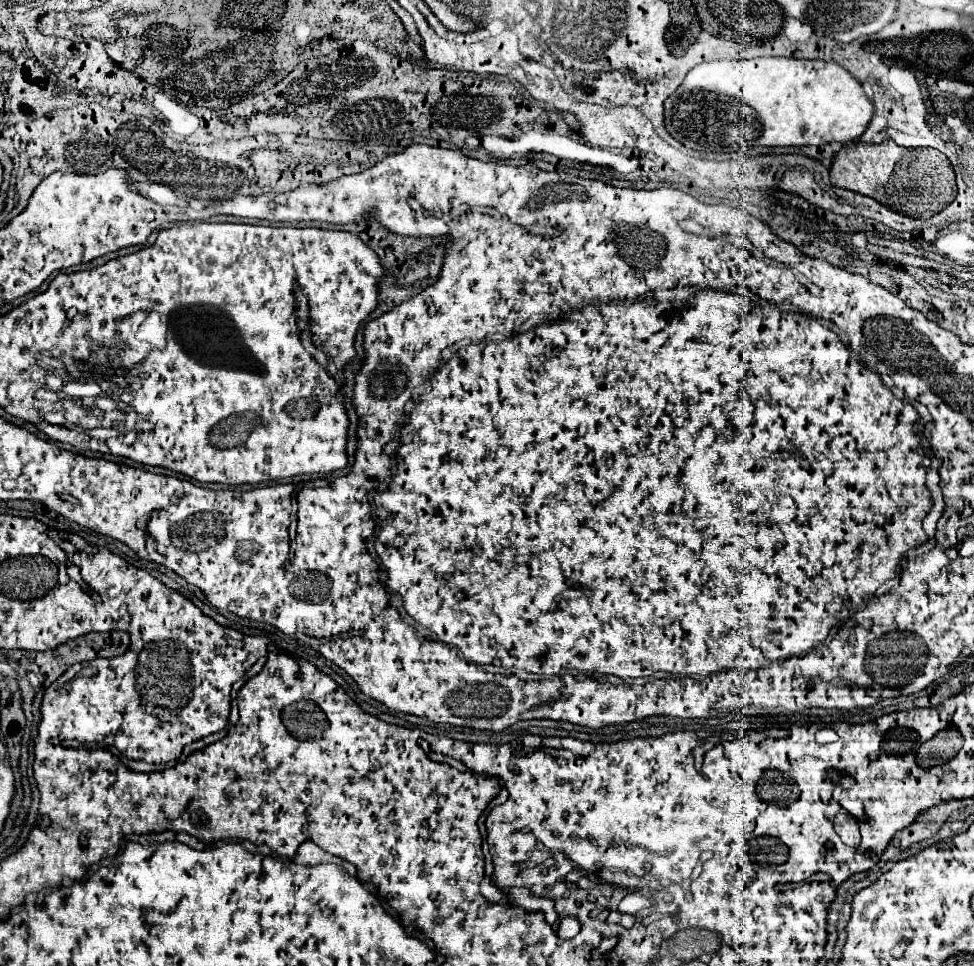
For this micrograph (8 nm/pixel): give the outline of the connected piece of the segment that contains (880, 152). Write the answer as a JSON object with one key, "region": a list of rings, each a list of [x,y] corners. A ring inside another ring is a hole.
{"region":[[[893,140],[883,144],[845,144],[829,170],[831,184],[875,198],[883,206],[909,218],[931,218],[957,196],[955,174],[949,158],[933,148],[901,148]]]}

